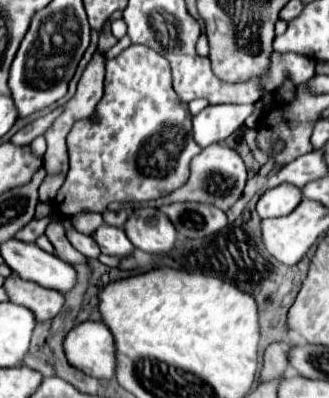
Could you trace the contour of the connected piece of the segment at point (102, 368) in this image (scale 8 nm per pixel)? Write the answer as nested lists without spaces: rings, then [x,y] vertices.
[[[101,321],[77,323],[65,335],[63,351],[69,365],[81,369],[89,377],[115,377],[115,343],[111,331]]]

